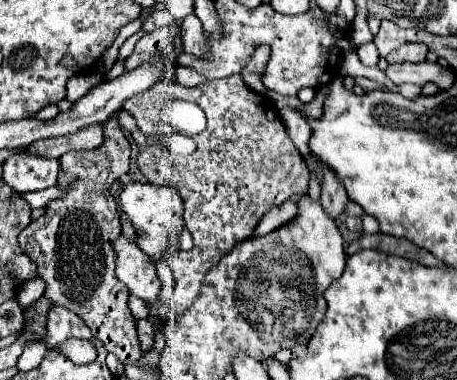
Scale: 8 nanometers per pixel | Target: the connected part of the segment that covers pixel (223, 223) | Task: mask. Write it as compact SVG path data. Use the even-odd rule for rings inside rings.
M239 74L209 80L197 88L187 88L163 78L147 92L125 100L123 108L133 114L141 132L169 134L173 128L161 122L161 108L165 100L171 98L195 102L205 112L207 128L193 136L197 150L189 156L173 156L167 154L165 146L143 146L137 156L137 166L151 184L169 186L183 198L183 220L193 234L195 246L189 252L175 252L169 258L169 268L177 280L171 300L179 308L185 308L195 300L205 272L237 242L249 238L265 212L307 190L309 170L299 150L285 134L269 96L255 94L245 86Z

